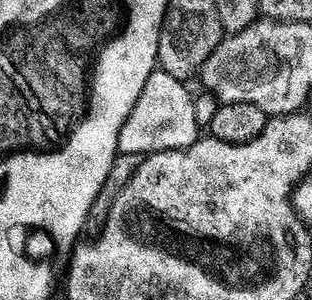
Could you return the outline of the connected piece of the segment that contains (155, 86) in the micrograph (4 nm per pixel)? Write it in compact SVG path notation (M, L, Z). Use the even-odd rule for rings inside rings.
M161 71L151 73L132 115L124 123L124 127L118 136L119 154L127 153L133 157L141 158L143 155L156 155L152 153L168 153L164 155L170 155L173 149L189 151L199 141L200 133L198 133L198 117L194 114L194 105L190 102L190 93L186 88L187 86L183 82L176 80L172 75Z

